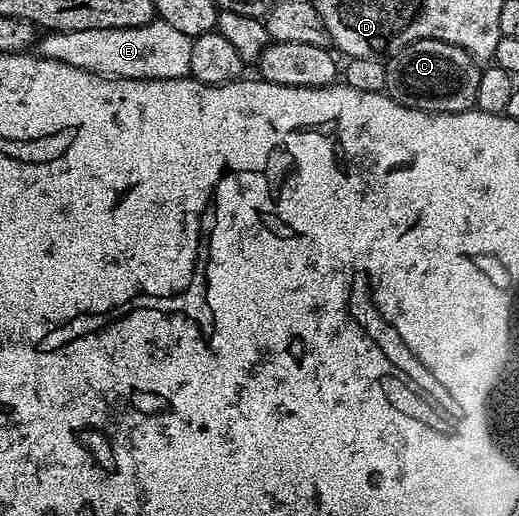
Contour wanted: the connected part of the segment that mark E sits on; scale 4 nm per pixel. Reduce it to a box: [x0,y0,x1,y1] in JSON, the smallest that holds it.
[40,20,192,78]

